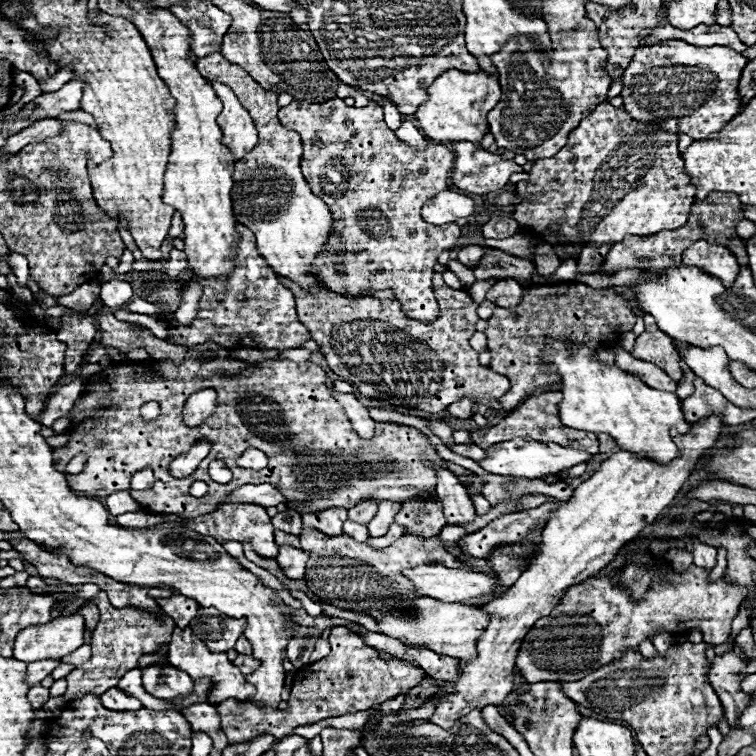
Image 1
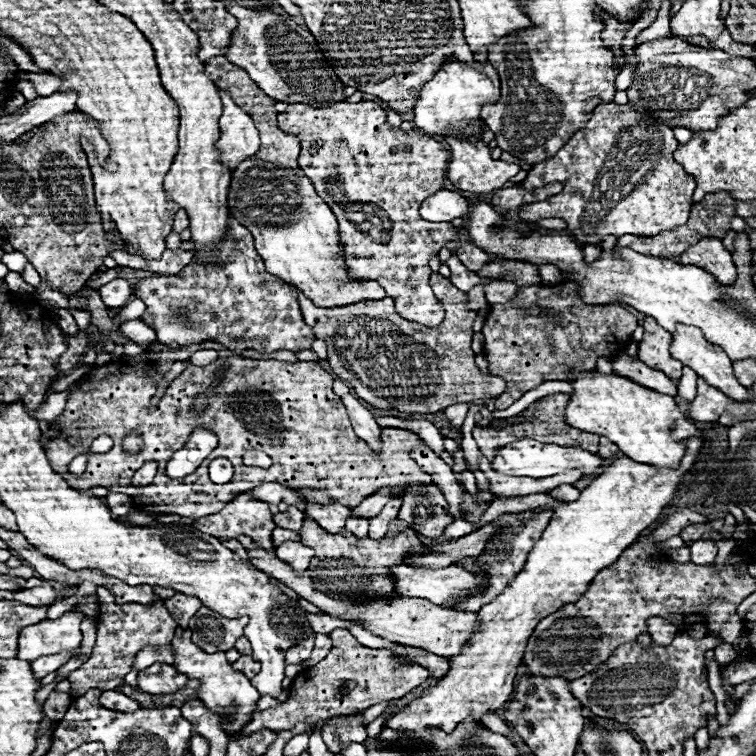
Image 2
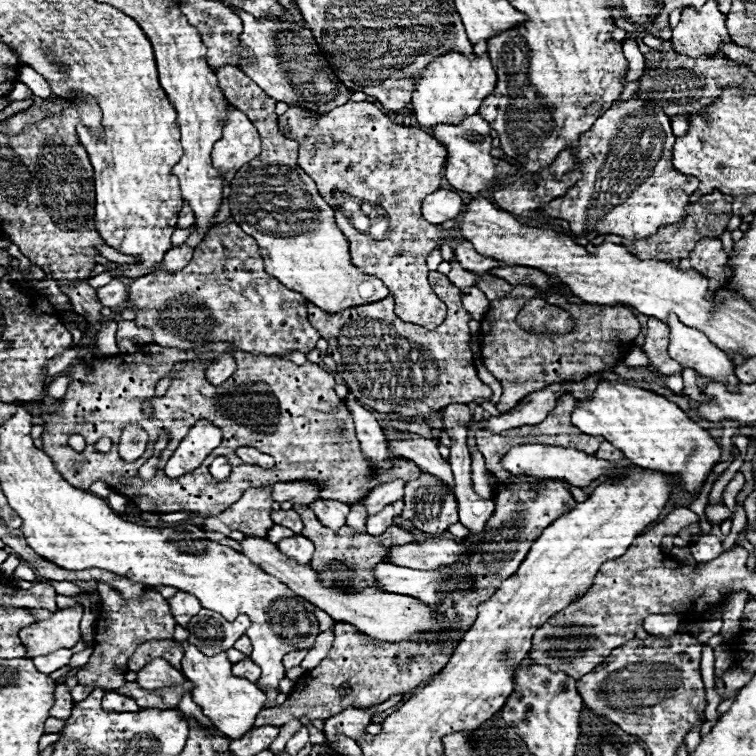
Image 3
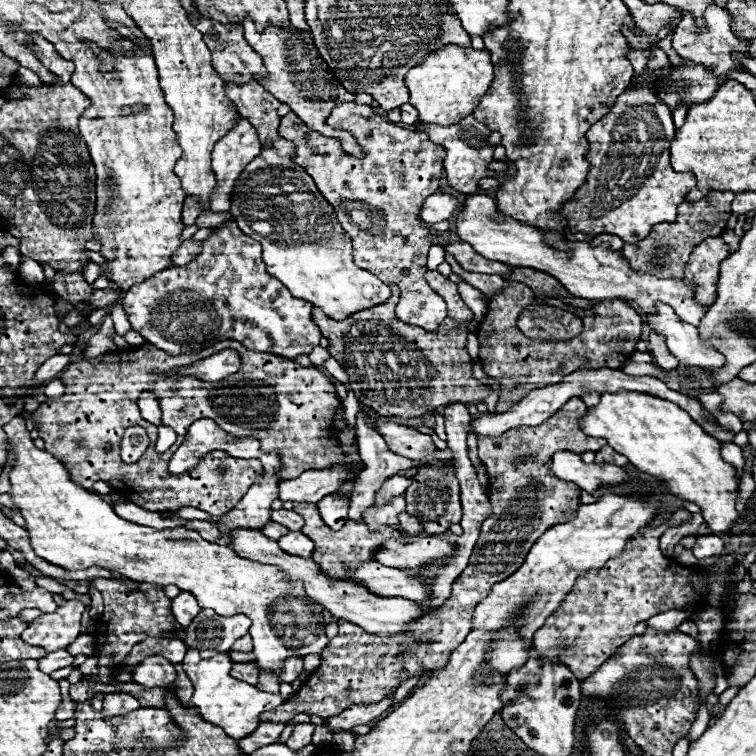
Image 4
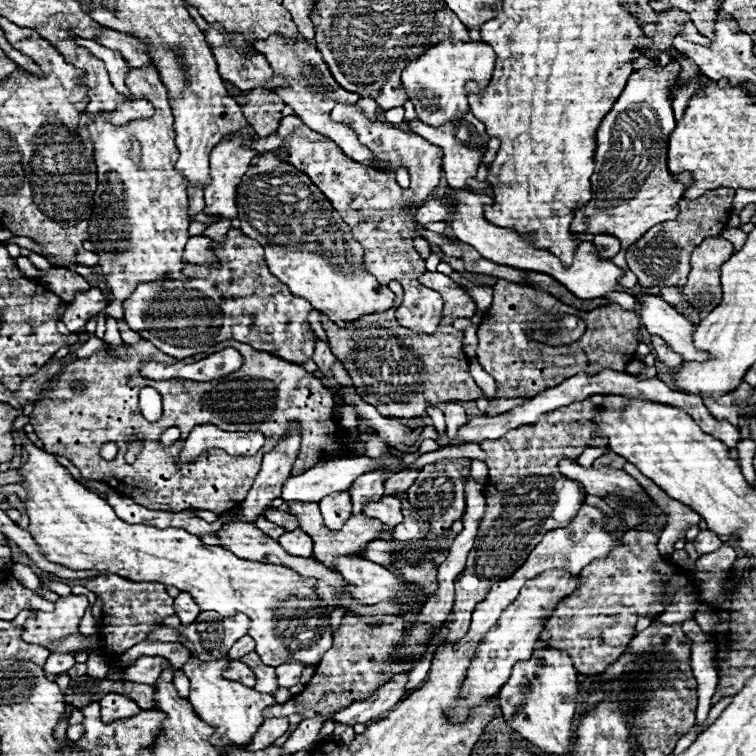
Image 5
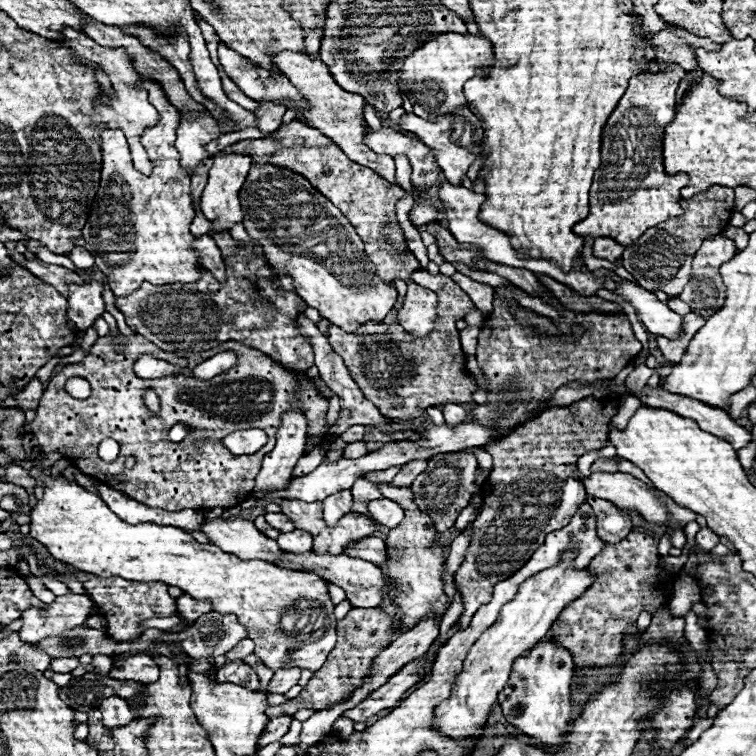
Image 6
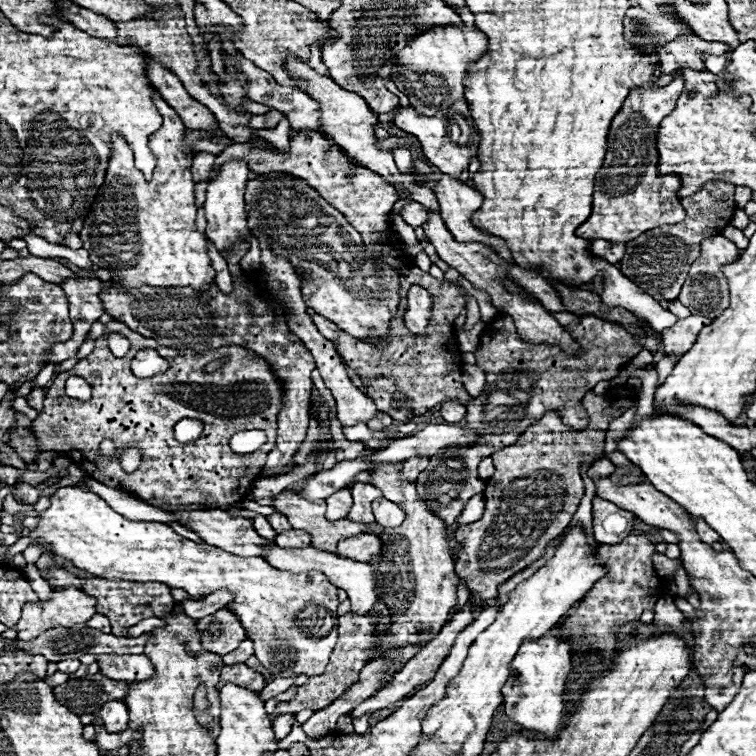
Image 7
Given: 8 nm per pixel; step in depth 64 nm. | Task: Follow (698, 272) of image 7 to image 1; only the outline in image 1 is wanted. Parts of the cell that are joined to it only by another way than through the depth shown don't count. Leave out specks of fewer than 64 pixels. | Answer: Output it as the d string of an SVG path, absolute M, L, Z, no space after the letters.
M704 240L694 242L682 252L682 264L698 266L702 272L720 278L726 288L730 288L738 276L738 262L732 252L722 244L710 244Z

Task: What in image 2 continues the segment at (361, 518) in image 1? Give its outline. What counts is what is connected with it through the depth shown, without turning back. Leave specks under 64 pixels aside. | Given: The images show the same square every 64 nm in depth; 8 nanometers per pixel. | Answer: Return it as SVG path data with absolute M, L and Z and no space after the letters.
M384 488L384 490L378 490L376 494L368 496L360 506L356 506L352 510L352 514L356 516L362 516L362 518L374 518L384 506L388 500L392 500L394 494L392 494L392 488Z

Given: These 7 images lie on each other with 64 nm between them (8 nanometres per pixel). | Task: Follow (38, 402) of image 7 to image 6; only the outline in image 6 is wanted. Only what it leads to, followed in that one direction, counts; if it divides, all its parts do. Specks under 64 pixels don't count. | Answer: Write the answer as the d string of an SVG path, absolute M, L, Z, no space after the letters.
M32 378L30 384L24 388L24 392L20 392L18 396L14 396L18 402L20 402L20 408L22 410L30 410L30 408L36 408L38 402L40 402L40 392L42 392L42 384L38 378Z

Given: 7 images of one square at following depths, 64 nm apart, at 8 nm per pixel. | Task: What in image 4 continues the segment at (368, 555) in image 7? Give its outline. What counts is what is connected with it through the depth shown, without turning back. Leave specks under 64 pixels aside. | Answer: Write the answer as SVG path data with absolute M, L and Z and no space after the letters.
M426 536L414 544L400 544L400 542L384 542L380 550L376 550L376 558L384 566L396 568L412 568L420 570L430 566L438 558L450 558L454 546L448 540L438 536Z

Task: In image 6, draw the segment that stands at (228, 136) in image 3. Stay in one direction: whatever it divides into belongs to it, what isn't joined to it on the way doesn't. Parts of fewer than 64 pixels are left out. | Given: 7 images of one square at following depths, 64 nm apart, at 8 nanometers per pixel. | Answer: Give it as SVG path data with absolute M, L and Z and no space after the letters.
M216 154L214 156L214 166L210 170L210 176L208 176L208 184L202 192L202 200L200 200L200 208L204 212L204 216L210 220L210 230L208 234L214 234L214 232L226 232L230 230L234 224L240 224L242 222L242 206L240 206L240 190L242 190L242 184L248 176L248 170L252 166L252 160L250 156L244 156L244 154Z

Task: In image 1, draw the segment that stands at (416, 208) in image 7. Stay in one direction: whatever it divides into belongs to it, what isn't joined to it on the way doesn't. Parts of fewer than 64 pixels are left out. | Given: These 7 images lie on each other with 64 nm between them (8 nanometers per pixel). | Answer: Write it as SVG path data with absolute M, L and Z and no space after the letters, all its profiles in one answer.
M444 190L422 206L422 218L430 224L448 224L474 214L474 202L468 196Z

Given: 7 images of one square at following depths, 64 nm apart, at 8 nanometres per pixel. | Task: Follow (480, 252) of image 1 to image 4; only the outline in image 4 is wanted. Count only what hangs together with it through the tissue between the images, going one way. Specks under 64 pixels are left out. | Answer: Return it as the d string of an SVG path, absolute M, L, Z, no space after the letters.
M456 242L453 244L443 245L444 250L454 256L458 260L458 264L468 270L468 272L480 272L480 274L498 274L502 278L508 278L512 268L508 268L506 264L500 264L500 262L490 262L486 260L484 256L476 254L472 250L472 246L468 246L466 242Z

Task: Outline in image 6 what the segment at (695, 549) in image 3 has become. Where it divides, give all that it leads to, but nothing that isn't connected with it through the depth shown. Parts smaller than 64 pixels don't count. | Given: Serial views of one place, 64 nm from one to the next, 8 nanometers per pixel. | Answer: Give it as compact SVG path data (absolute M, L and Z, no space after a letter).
M706 526L700 528L700 532L696 534L696 542L704 548L704 550L712 550L718 542L720 542L720 536L716 536L712 530L708 530Z

